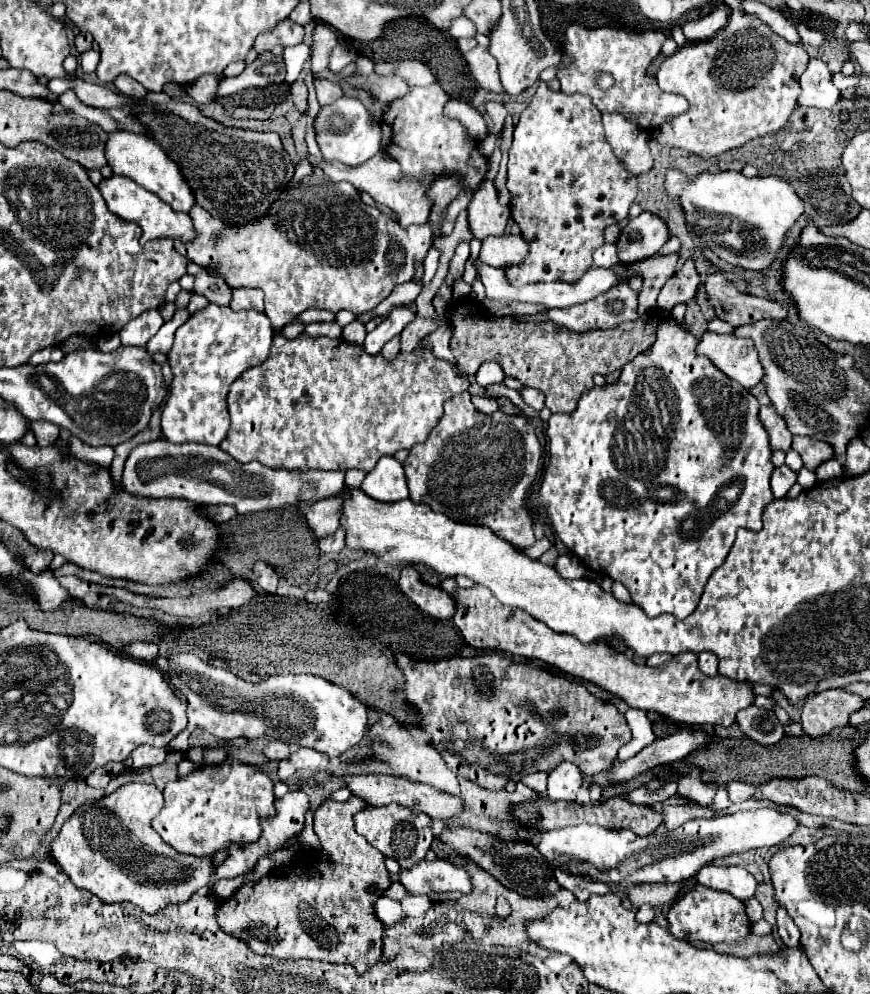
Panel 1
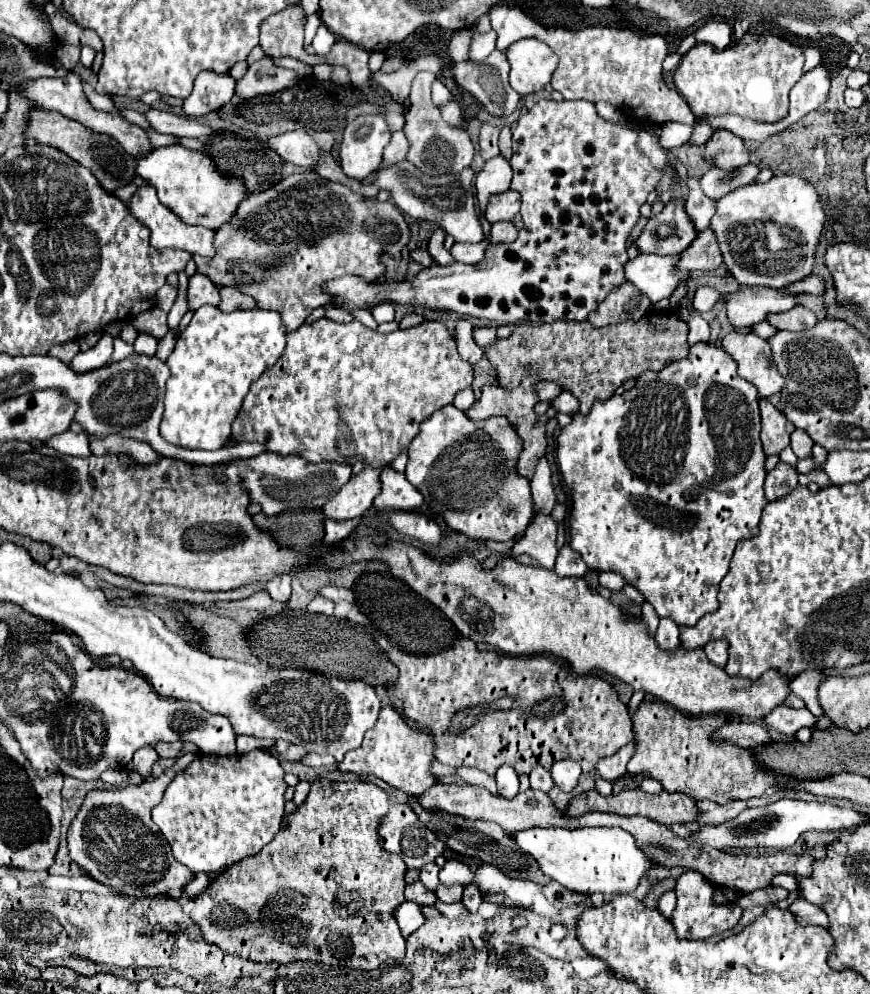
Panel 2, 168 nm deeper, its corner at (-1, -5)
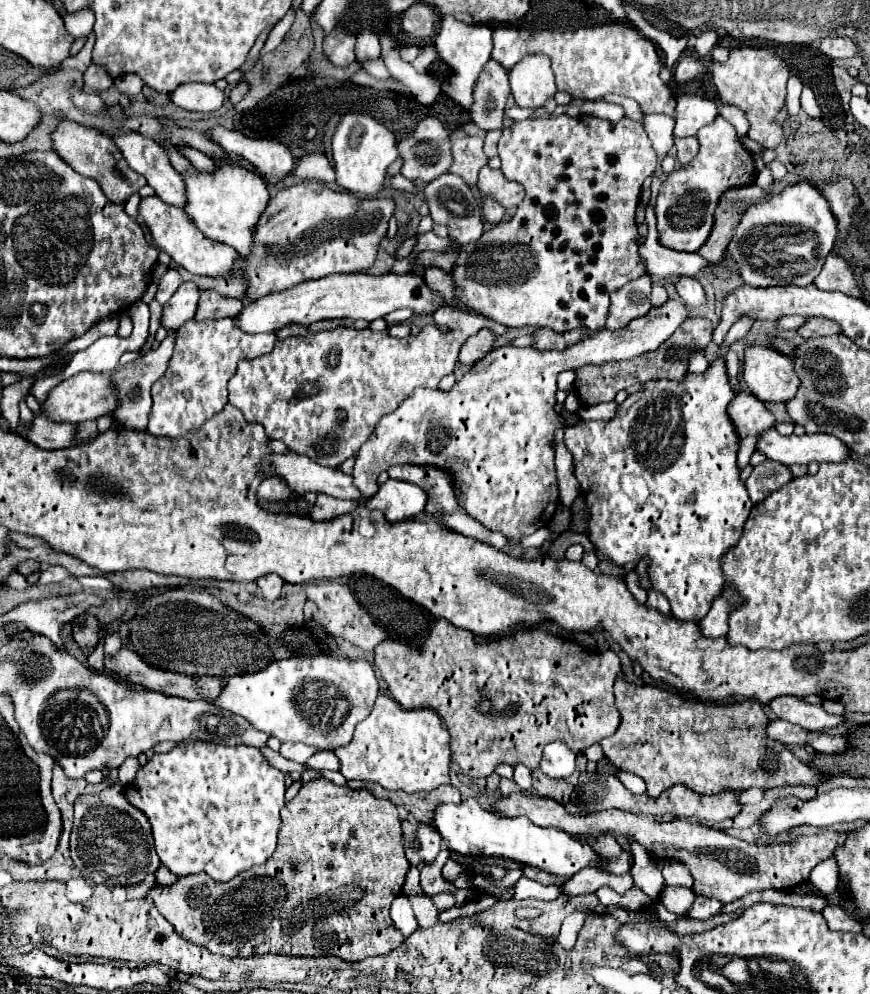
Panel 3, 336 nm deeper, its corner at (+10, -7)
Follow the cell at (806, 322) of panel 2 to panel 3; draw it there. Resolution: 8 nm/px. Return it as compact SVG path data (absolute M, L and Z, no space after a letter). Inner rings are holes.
M810 317L808 323L804 327L798 329L798 333L804 337L804 339L810 339L810 337L822 337L822 335L840 335L840 325L828 321L828 319L822 319L822 317Z

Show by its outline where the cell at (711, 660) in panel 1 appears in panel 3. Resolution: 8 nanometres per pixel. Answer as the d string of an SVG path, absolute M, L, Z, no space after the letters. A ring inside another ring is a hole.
M726 587L722 589L722 593L714 599L708 615L700 621L702 633L708 637L722 637L728 633L728 611L732 611L730 607L730 593Z

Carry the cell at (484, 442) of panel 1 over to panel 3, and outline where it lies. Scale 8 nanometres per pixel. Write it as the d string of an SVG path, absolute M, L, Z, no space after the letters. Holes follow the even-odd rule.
M392 465L388 467L388 475L390 479L414 483L422 487L428 495L432 495L428 497L428 505L426 505L426 513L430 517L438 513L462 513L452 483L448 479L450 475L444 475L442 469L426 467L426 465Z

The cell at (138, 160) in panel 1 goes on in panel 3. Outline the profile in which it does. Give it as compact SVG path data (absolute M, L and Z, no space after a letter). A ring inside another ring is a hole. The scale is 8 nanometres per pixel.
M224 165L214 175L208 173L186 173L186 215L194 219L196 227L210 239L232 245L242 257L250 257L254 243L254 229L270 203L266 183L252 171L240 165Z

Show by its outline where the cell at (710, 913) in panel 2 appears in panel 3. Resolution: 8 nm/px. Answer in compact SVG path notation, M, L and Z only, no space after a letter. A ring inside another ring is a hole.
M666 863L662 873L664 873L664 879L666 879L666 885L692 887L690 871L688 871L688 867L680 867L680 863Z

